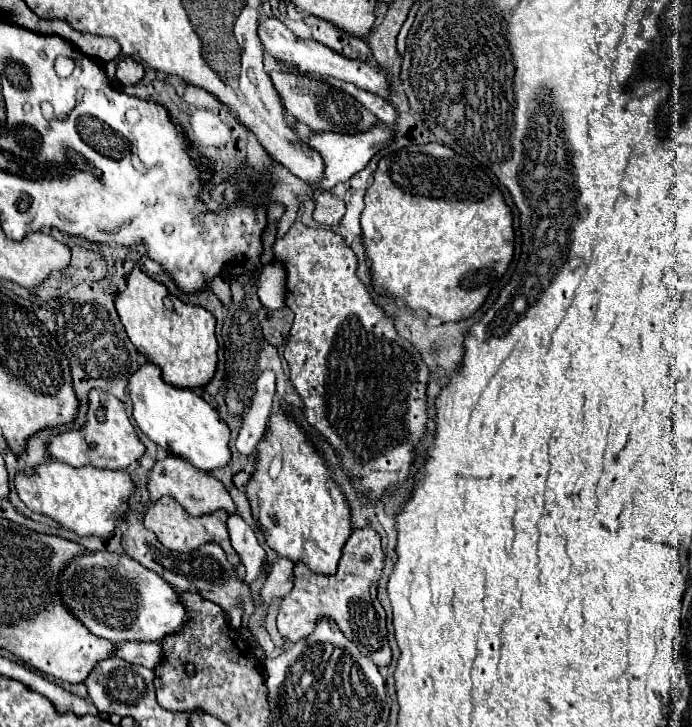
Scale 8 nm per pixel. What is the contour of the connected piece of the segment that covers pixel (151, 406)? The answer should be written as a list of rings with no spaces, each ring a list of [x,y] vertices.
[[[146,363],[144,367],[140,367],[134,373],[130,377],[128,389],[130,389],[130,399],[134,403],[134,419],[136,419],[138,427],[142,429],[142,433],[146,433],[156,445],[164,447],[172,455],[178,455],[178,457],[190,461],[196,469],[206,471],[206,473],[214,471],[214,469],[220,469],[220,467],[226,467],[232,461],[232,451],[228,447],[228,443],[230,443],[230,429],[228,429],[226,421],[222,421],[218,411],[210,403],[206,403],[196,391],[192,391],[192,389],[178,389],[178,387],[168,385],[162,379],[160,367],[154,365],[154,363]]]

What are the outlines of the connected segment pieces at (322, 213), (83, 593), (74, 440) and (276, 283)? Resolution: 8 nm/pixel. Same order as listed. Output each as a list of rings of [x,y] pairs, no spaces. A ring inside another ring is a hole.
[[[314,195],[316,201],[316,211],[314,211],[314,219],[320,225],[328,225],[328,227],[338,227],[340,219],[344,217],[344,201],[338,195]]]
[[[92,551],[72,559],[60,577],[60,593],[68,609],[94,635],[114,645],[126,641],[162,641],[166,635],[188,625],[188,609],[180,603],[180,593],[126,553]]]
[[[100,389],[90,391],[90,409],[86,425],[78,431],[64,431],[52,435],[48,449],[56,461],[68,463],[72,467],[94,465],[104,469],[126,469],[130,463],[138,461],[146,451],[144,443],[138,439],[138,433],[126,415],[124,403]]]
[[[278,263],[262,267],[258,275],[258,297],[268,309],[282,309],[286,297],[286,273]]]

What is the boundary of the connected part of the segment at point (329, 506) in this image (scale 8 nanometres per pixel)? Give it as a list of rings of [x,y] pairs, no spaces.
[[[284,411],[270,415],[268,433],[258,443],[256,471],[246,493],[252,517],[270,549],[294,563],[304,563],[314,573],[330,575],[336,571],[342,547],[352,533],[350,509],[324,459],[310,445],[302,427]]]

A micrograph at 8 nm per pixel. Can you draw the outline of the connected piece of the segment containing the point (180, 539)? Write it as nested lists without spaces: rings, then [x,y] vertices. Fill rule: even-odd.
[[[160,497],[156,503],[152,503],[146,513],[144,513],[144,527],[150,529],[152,533],[156,533],[158,541],[168,547],[170,551],[178,551],[178,553],[190,553],[194,549],[198,549],[200,545],[204,545],[206,541],[216,541],[222,545],[222,549],[228,555],[228,561],[236,567],[238,565],[238,553],[234,551],[234,547],[230,545],[230,535],[228,535],[228,527],[226,527],[226,517],[228,513],[224,509],[214,511],[210,515],[202,515],[202,517],[192,517],[184,511],[184,507],[180,507],[180,503],[176,503],[176,499],[172,497]]]

